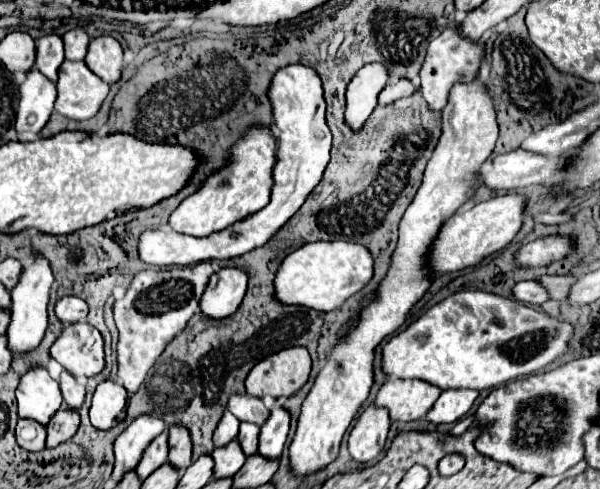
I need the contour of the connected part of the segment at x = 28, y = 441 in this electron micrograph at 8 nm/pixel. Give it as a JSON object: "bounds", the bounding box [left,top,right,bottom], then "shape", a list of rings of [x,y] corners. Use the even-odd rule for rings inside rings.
{"bounds":[16,420,46,450],"shape":[[[18,420],[16,440],[26,450],[44,450],[46,448],[46,428],[34,420]]]}

